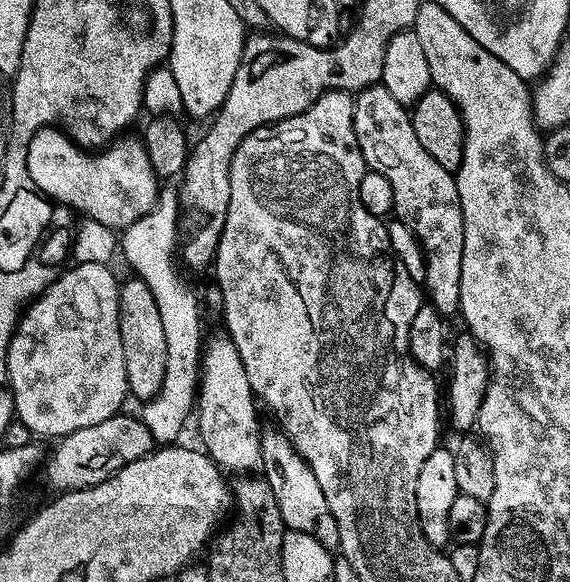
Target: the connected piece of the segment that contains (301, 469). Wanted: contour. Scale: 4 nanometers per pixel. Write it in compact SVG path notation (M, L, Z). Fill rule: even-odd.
M275 428L269 431L266 429L260 438L263 476L273 488L284 527L313 536L327 550L336 551L340 544L340 529L337 528L333 514L329 512L328 501L325 500L325 494L317 481L317 476L313 475L313 470L282 431Z

